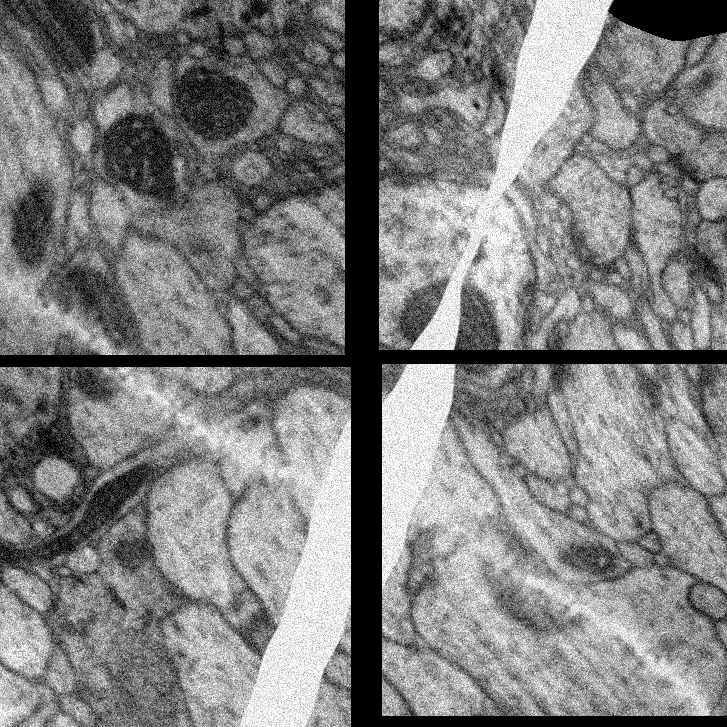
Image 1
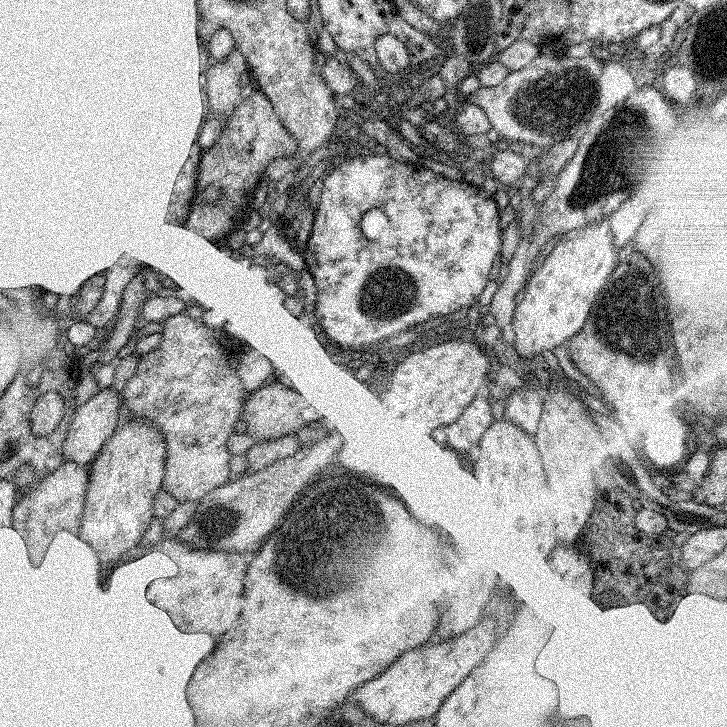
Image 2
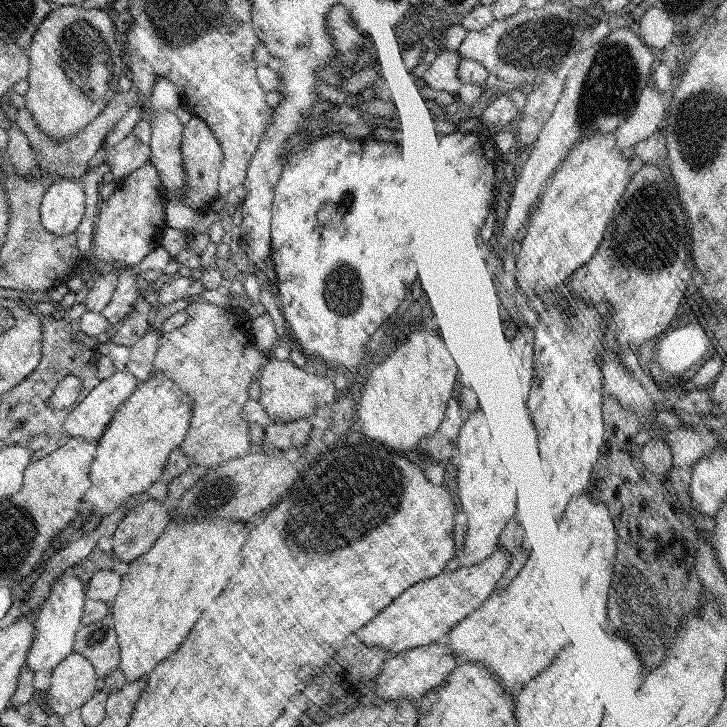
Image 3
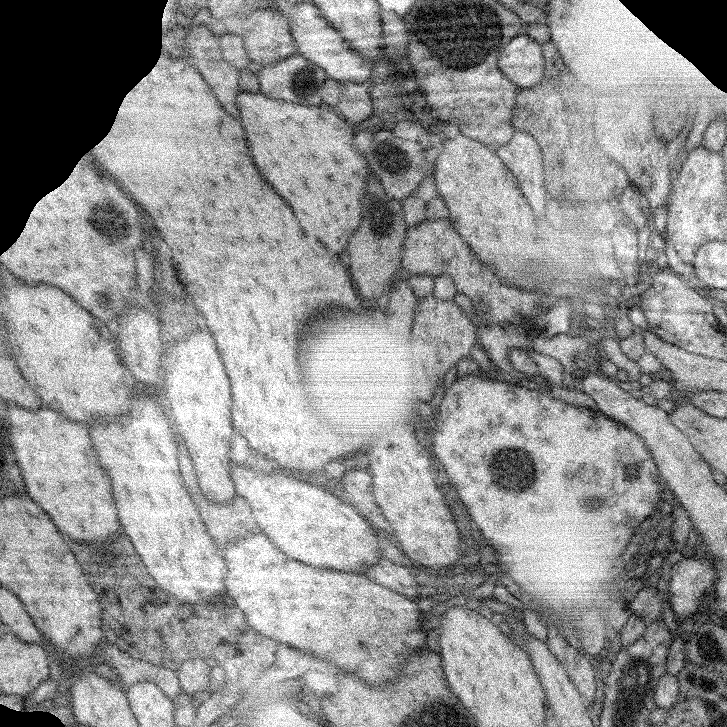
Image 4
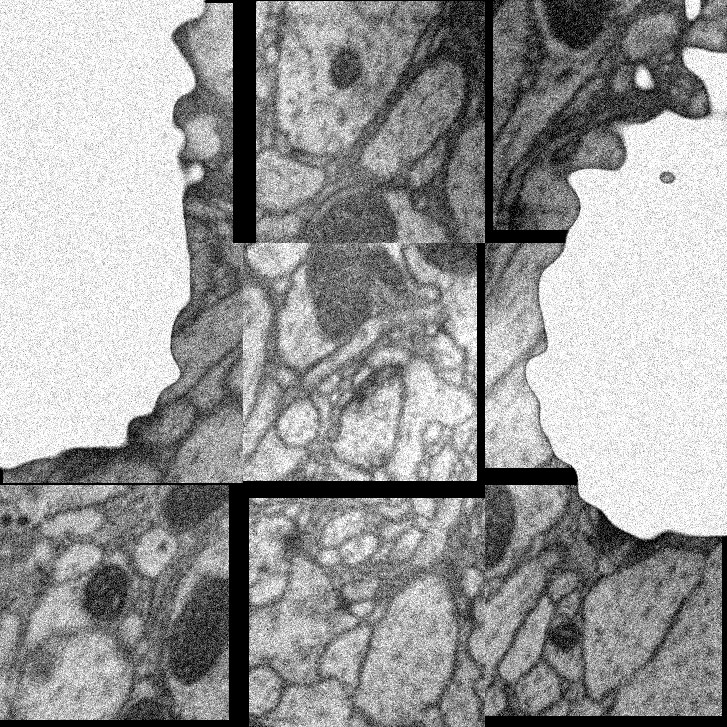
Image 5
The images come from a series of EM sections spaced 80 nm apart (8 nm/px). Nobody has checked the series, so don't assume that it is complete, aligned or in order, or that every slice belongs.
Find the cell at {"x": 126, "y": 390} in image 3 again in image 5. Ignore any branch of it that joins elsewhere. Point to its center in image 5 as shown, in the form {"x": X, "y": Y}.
{"x": 339, "y": 663}

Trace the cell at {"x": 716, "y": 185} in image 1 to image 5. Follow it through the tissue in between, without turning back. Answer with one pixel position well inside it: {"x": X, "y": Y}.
{"x": 297, "y": 424}

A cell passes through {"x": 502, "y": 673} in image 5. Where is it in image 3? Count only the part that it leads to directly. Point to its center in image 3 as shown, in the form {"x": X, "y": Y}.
{"x": 59, "y": 616}

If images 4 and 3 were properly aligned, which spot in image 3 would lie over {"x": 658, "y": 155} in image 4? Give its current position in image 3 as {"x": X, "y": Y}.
{"x": 18, "y": 313}

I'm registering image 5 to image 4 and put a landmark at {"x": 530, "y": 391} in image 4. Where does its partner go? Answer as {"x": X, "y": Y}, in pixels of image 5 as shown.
{"x": 282, "y": 82}

